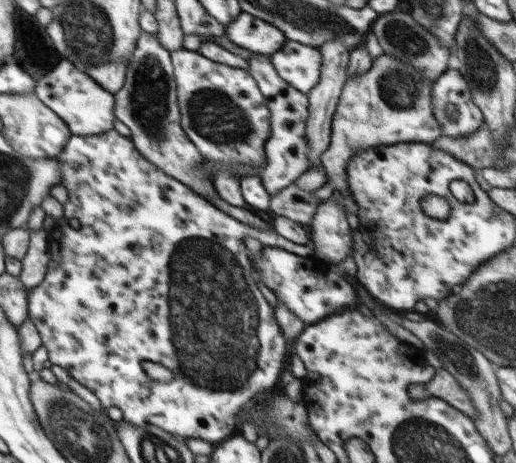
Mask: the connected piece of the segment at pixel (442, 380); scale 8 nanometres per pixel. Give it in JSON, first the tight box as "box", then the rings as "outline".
{"box":[427,368,478,421],"outline":[[[438,368],[436,371],[435,377],[427,383],[429,393],[456,407],[474,421],[478,411],[472,405],[471,398],[467,395],[467,392],[457,384],[457,380],[445,368]]]}

